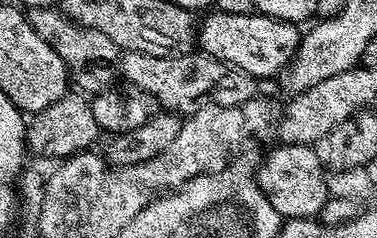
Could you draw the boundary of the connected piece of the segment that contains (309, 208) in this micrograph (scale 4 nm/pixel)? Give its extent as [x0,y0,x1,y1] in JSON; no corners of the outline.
[256,143,331,220]

